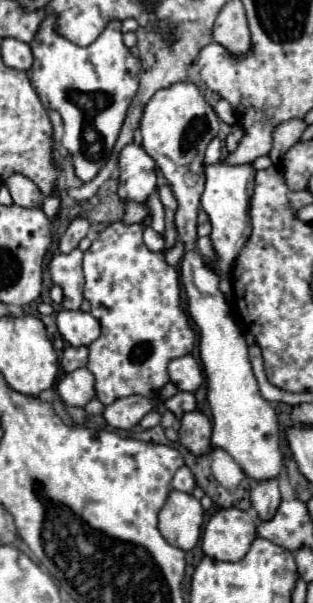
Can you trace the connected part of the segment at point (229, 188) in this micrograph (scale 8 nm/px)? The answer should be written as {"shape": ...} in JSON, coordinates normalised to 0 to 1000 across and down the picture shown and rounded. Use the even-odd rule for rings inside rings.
{"shape":[[[690,270],[658,277],[658,313],[645,323],[645,347],[665,353],[677,370],[677,403],[696,423],[696,436],[677,436],[677,443],[703,456],[703,479],[735,496],[741,473],[735,473],[735,449],[748,439],[748,430],[760,426],[767,413],[780,410],[786,396],[799,393],[799,330],[812,320],[812,290],[818,280],[805,270],[786,274],[728,274],[728,270]]]}

